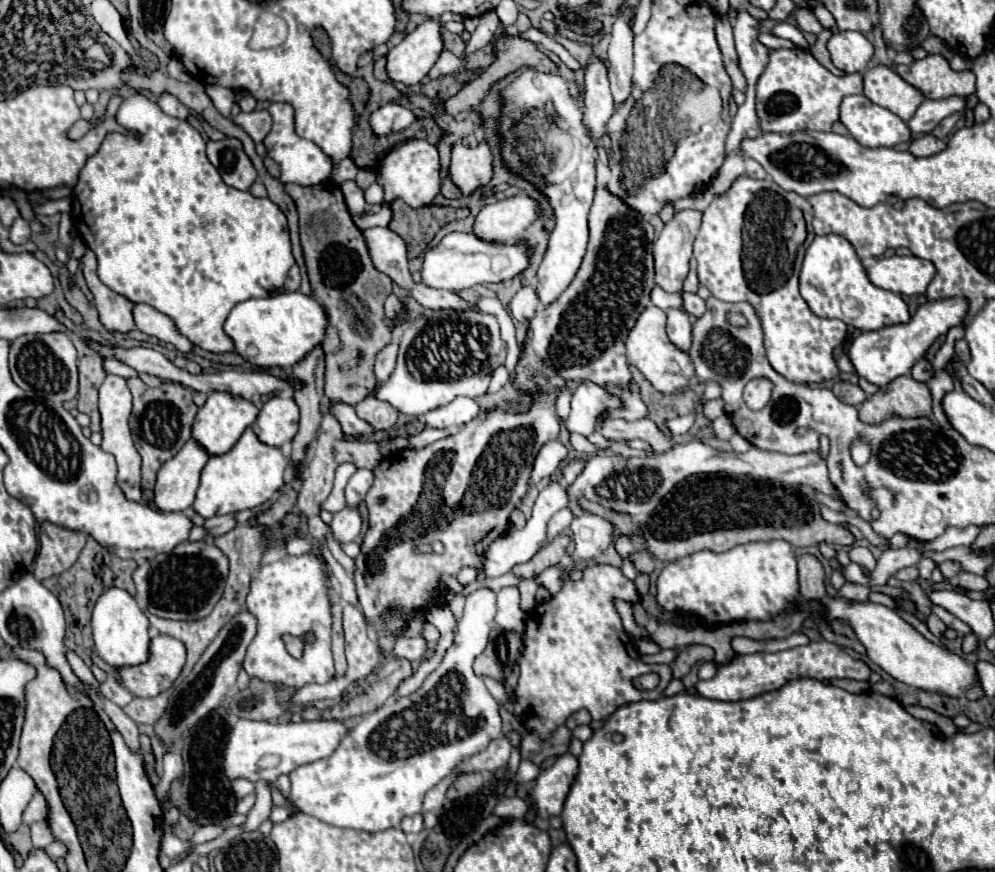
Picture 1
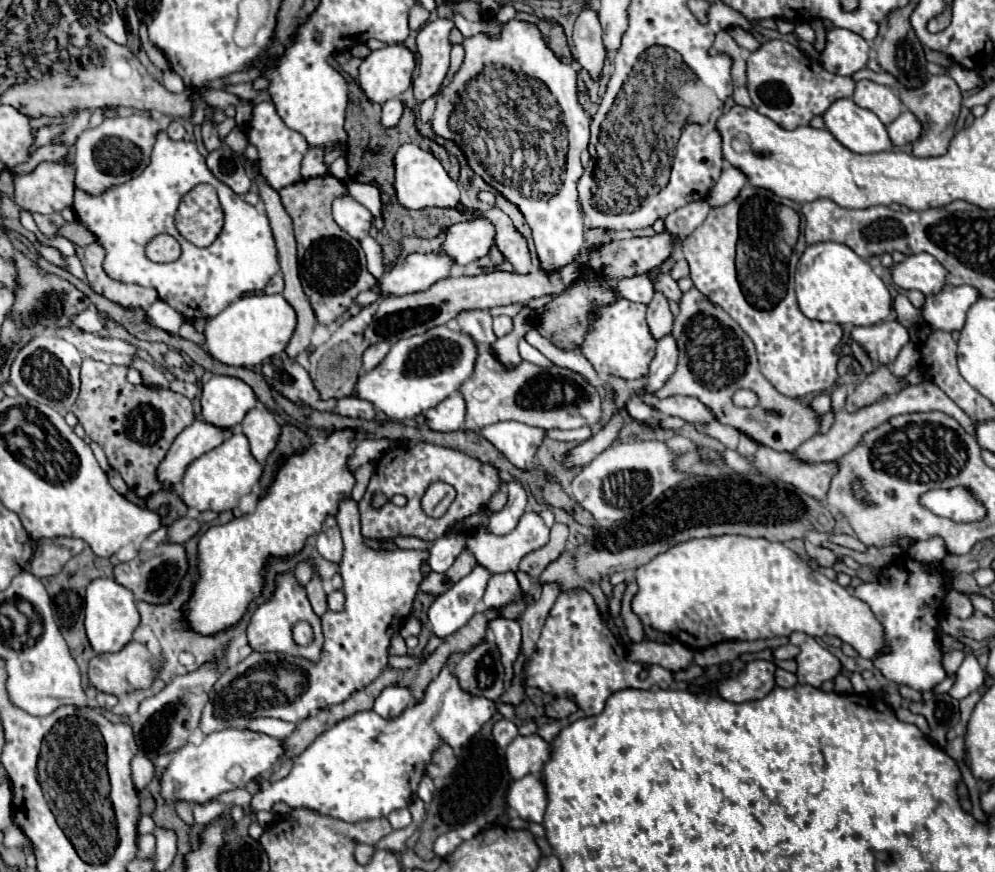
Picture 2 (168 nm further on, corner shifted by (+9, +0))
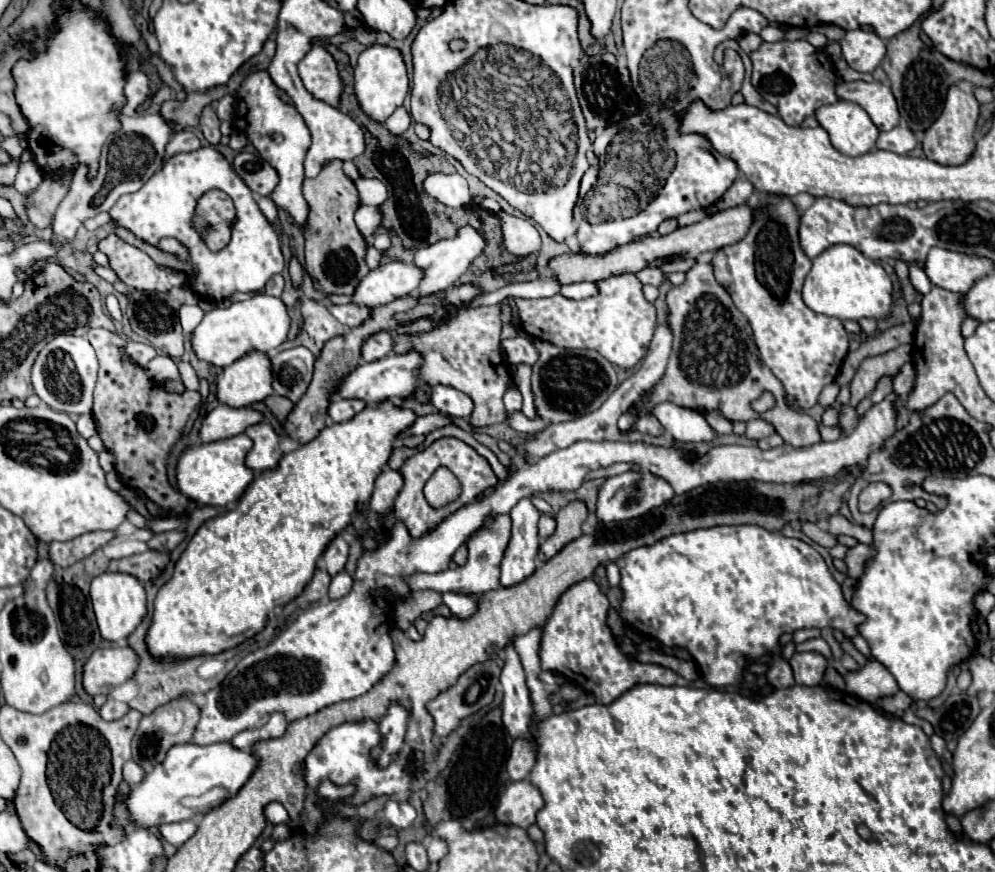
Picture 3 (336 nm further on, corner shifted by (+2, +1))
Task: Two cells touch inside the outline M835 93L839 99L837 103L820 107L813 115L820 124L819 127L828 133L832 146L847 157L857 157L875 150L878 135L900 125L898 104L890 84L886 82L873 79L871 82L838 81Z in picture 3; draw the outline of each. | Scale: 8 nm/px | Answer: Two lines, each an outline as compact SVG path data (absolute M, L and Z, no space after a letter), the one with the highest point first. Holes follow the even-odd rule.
M871 80L852 82L837 82L835 93L839 100L851 101L860 105L874 125L881 132L890 131L900 125L901 117L898 104L891 91L890 84Z
M838 100L837 103L818 108L813 115L819 127L828 133L832 146L847 157L857 157L875 150L881 131L860 105Z

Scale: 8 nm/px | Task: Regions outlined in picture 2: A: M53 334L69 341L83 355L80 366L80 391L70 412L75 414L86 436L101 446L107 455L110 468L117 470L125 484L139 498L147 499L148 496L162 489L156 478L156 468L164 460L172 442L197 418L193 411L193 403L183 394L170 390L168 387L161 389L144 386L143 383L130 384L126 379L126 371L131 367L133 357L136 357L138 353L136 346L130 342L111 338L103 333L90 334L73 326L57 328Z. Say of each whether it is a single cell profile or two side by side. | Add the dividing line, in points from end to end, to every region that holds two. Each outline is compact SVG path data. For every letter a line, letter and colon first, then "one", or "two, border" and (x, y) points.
A: two, border (83, 356), (105, 363), (120, 364), (127, 369)

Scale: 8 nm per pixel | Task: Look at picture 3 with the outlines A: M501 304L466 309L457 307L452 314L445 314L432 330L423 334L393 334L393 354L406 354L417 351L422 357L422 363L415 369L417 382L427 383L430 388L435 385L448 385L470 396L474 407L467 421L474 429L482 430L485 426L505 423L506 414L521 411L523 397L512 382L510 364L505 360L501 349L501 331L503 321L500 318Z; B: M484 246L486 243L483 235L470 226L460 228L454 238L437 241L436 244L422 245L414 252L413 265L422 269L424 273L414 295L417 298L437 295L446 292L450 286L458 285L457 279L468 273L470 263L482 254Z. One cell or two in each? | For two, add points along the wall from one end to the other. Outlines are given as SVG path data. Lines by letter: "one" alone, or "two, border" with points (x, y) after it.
A: two, border (513, 384), (503, 392), (502, 396), (506, 413)
B: one

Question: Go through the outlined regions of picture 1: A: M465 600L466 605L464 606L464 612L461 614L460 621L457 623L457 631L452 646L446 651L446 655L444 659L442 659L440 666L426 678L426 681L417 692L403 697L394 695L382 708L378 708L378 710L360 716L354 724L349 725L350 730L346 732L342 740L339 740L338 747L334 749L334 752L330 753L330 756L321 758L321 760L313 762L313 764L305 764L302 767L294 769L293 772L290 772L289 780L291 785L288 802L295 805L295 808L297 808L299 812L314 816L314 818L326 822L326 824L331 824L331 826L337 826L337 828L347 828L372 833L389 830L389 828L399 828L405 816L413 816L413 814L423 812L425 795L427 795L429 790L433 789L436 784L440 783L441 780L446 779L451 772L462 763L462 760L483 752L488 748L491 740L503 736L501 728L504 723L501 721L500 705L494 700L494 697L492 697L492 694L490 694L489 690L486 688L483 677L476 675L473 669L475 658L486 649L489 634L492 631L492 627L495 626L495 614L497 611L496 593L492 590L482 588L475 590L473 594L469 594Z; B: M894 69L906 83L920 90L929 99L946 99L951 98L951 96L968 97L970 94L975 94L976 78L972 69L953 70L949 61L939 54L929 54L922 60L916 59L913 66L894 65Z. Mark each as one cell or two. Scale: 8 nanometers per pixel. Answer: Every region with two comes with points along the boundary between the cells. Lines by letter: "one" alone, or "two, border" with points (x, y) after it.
A: one
B: one

